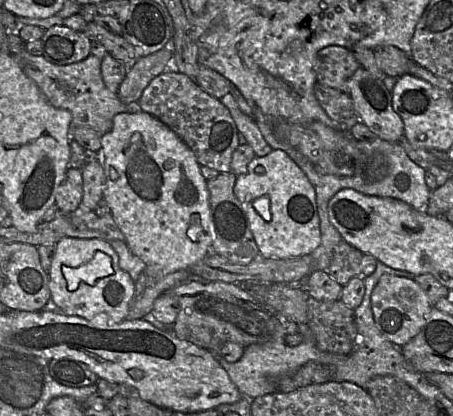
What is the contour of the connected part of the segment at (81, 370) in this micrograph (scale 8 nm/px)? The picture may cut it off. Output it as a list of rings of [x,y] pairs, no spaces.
[[[51,359],[48,368],[57,383],[68,387],[92,385],[98,379],[85,364],[71,359]]]

